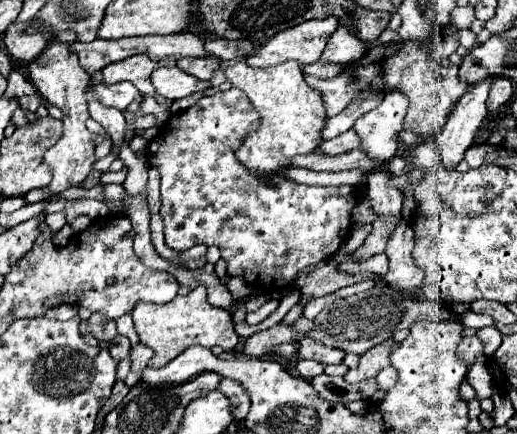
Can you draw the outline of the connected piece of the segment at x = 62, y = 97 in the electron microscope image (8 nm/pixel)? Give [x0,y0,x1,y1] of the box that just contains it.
[25,41,95,203]

